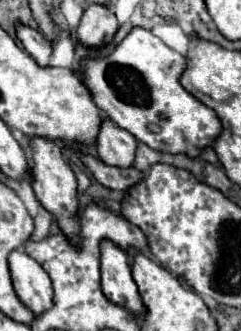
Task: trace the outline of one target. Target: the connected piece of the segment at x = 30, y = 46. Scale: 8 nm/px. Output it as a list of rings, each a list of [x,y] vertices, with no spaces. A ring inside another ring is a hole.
[[[18,25],[18,39],[22,41],[24,49],[34,57],[34,61],[40,67],[48,67],[50,65],[50,55],[52,55],[52,43],[42,37],[38,31]]]

